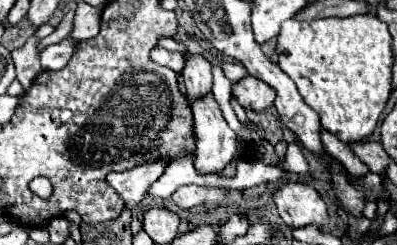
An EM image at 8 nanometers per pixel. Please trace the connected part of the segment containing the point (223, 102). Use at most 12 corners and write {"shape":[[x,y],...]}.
{"shape":[[213,66],[213,96],[235,132],[243,126],[231,106],[231,82]]}

